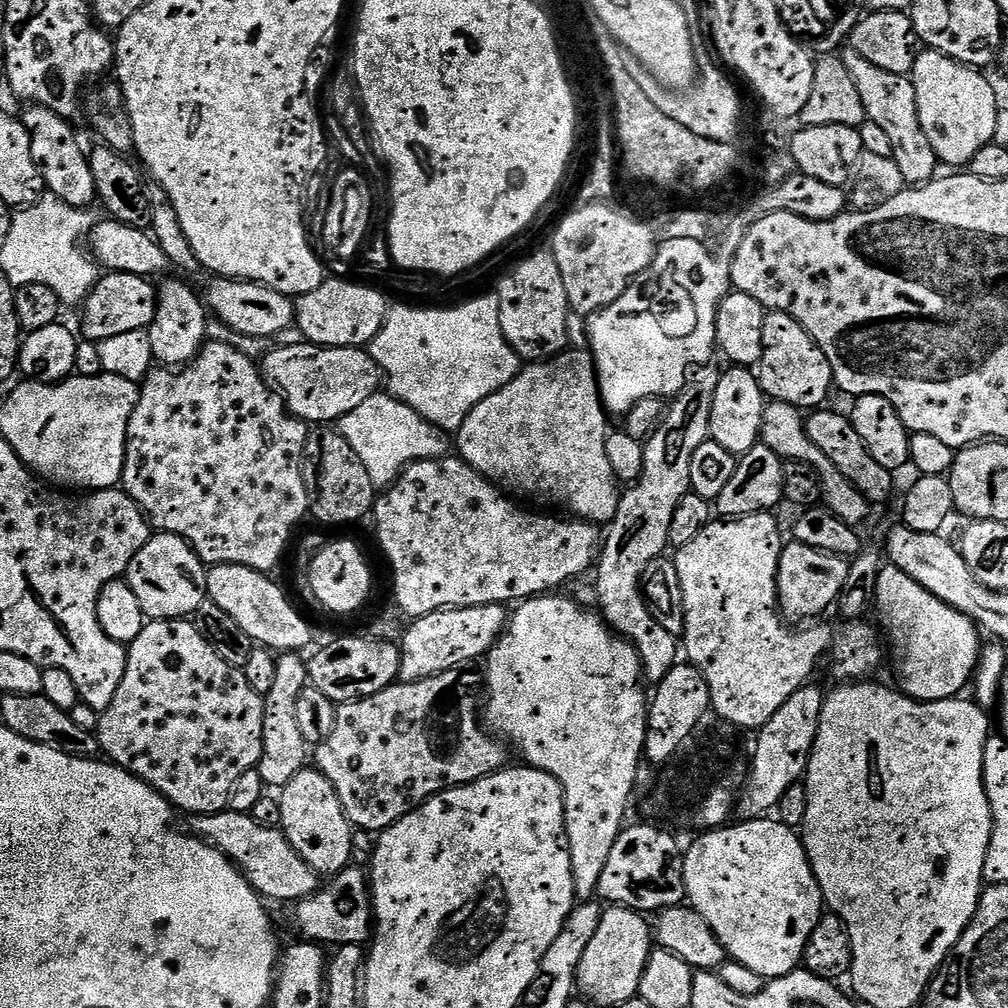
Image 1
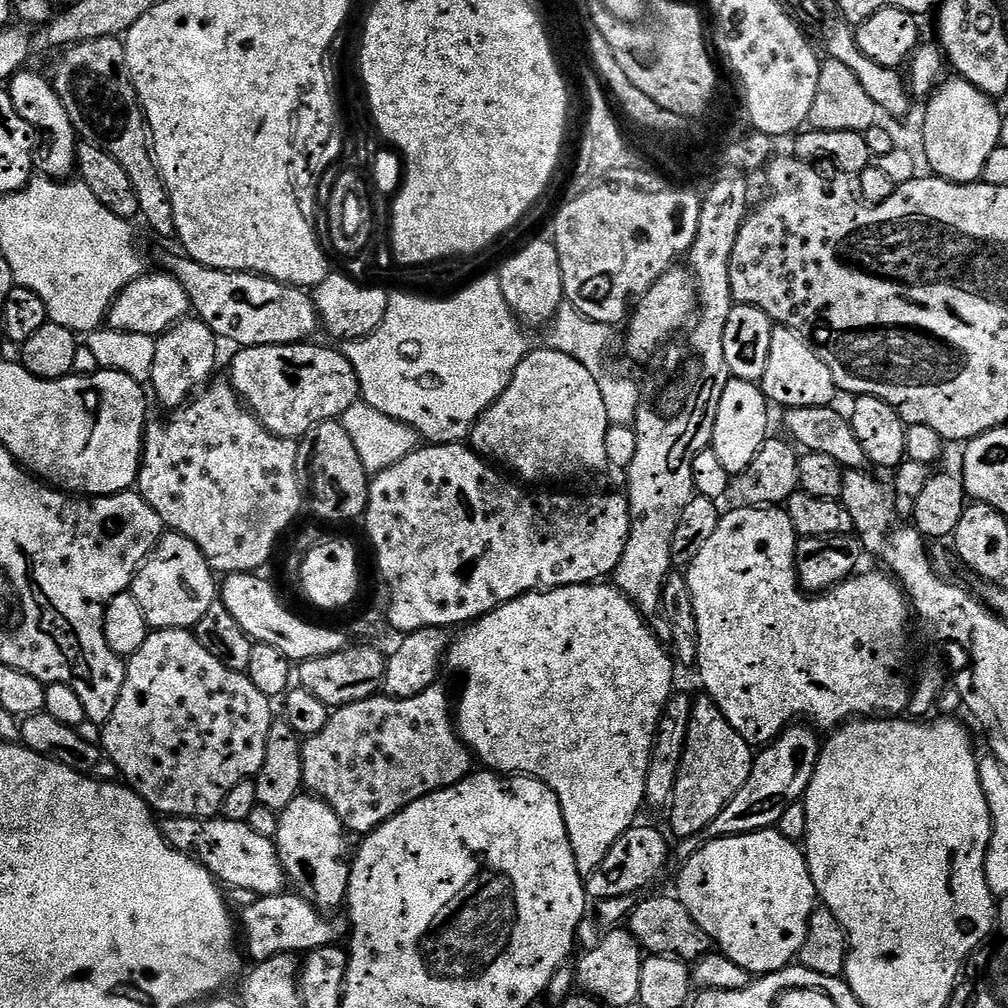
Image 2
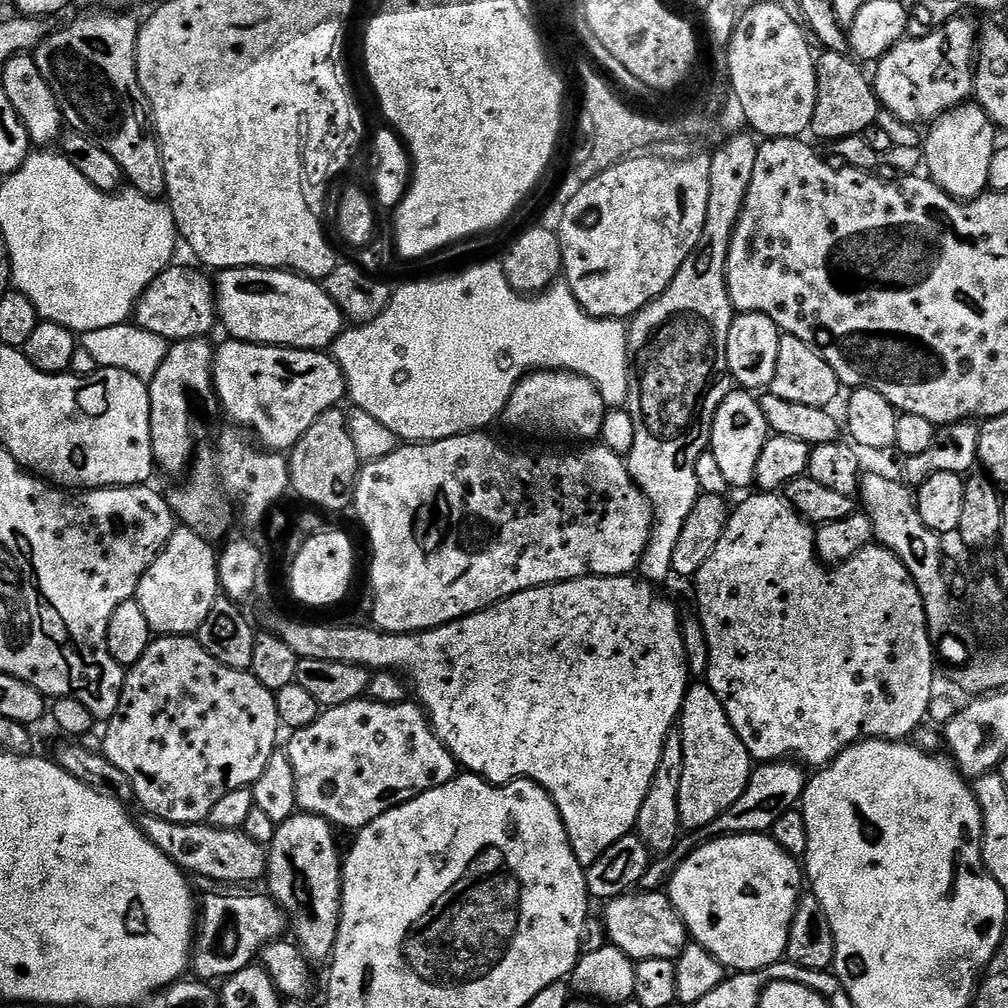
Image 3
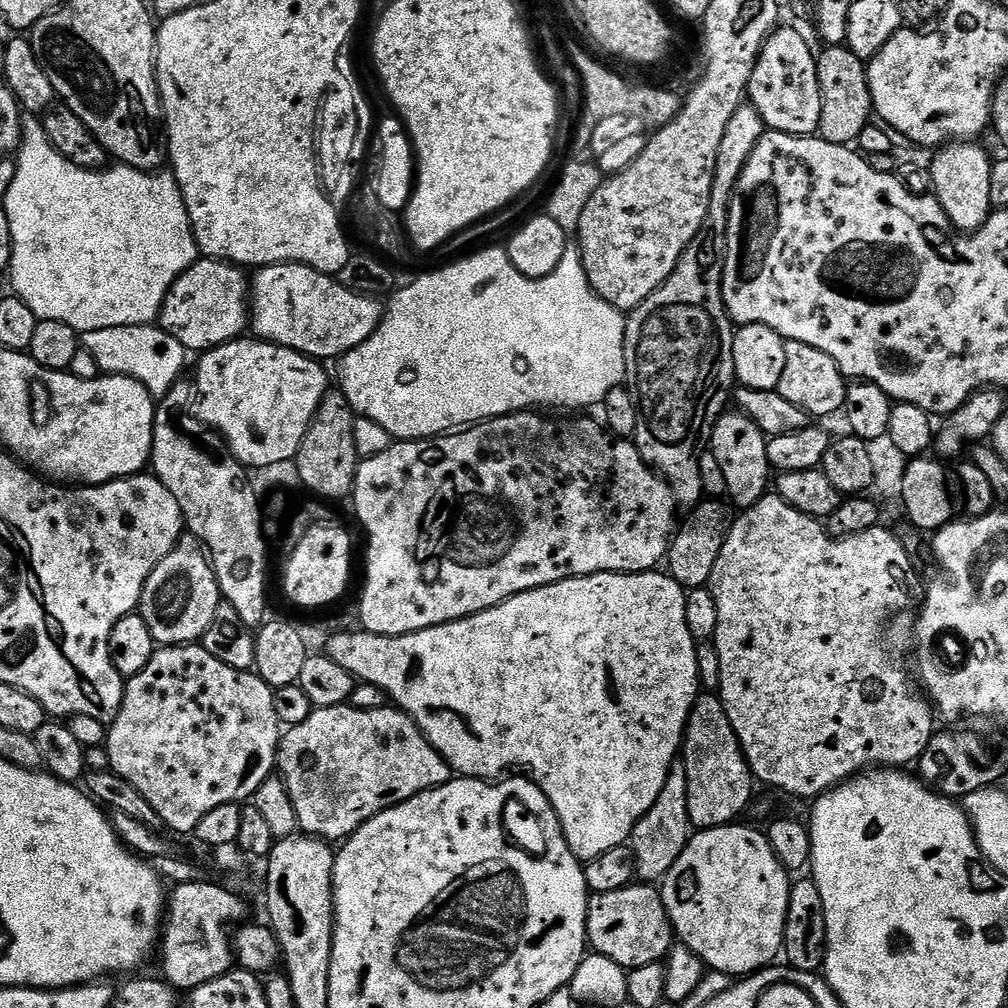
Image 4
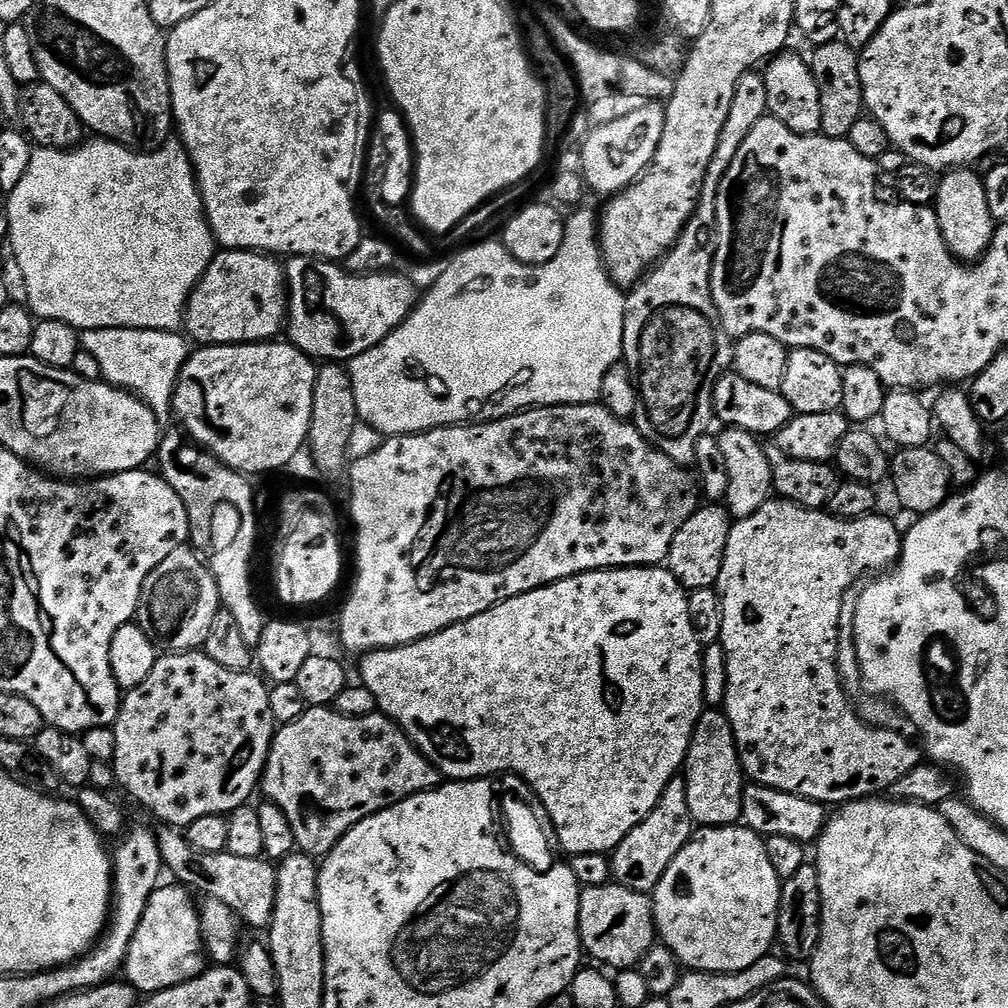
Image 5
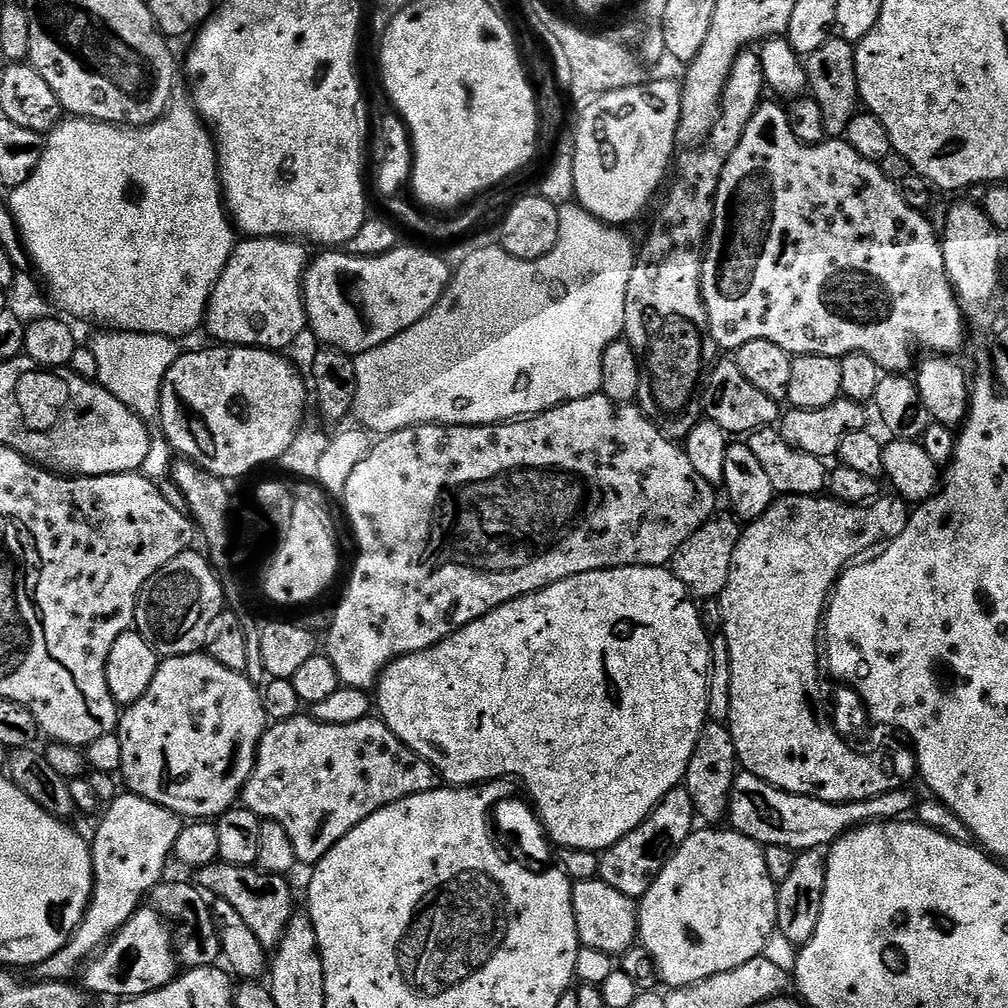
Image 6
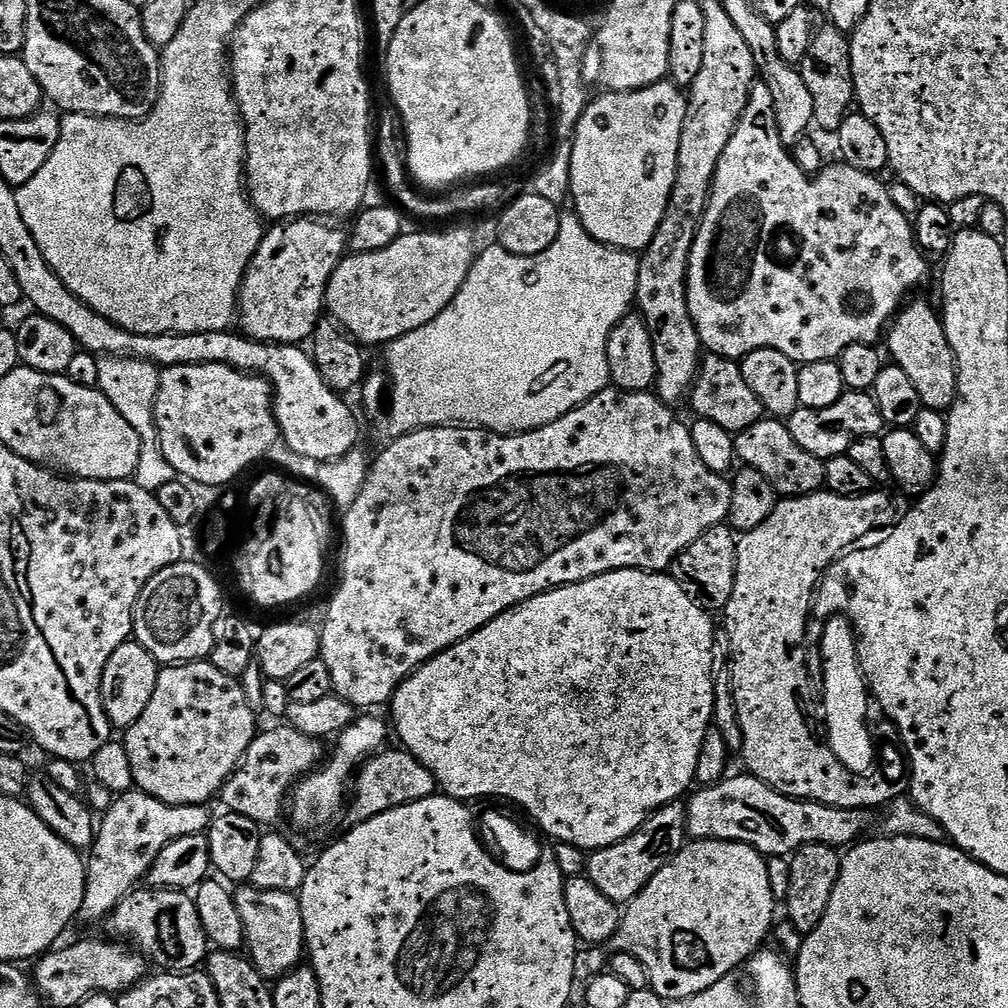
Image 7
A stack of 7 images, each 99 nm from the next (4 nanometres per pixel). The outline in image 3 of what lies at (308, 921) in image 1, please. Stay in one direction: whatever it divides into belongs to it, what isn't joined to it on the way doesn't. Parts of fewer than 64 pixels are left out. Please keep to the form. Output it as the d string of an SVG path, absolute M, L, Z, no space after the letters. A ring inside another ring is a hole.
M267 894L208 896L202 900L198 908L191 971L197 980L223 982L228 977L238 974L238 970L253 967L264 947L281 939L289 928L288 913Z

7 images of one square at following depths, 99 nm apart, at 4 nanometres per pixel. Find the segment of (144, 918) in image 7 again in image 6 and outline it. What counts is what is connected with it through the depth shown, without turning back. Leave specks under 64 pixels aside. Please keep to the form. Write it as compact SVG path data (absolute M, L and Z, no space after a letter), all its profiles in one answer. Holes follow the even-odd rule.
M180 880L174 881L173 884L168 883L161 882L152 889L150 904L178 929L174 947L179 963L185 969L213 967L221 959L222 945L220 932L216 928L216 919L212 916L209 897L195 883L183 884Z

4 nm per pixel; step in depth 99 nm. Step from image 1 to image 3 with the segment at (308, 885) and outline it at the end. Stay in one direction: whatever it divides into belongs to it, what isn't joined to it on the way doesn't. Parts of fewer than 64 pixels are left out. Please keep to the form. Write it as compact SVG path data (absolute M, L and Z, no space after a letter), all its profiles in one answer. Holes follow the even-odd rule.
M141 815L138 823L146 838L173 860L179 868L193 877L205 876L208 880L221 880L224 884L248 884L251 880L265 879L268 870L268 853L265 845L254 842L244 831L222 830L205 822L179 824L166 822L157 816Z

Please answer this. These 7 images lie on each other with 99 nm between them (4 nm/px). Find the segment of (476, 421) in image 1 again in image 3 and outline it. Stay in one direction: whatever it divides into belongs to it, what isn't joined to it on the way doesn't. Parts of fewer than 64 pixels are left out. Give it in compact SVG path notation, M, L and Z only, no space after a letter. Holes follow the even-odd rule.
M537 370L521 380L504 407L503 423L512 428L533 428L552 436L573 436L576 442L592 442L602 430L606 405L602 394L576 372Z

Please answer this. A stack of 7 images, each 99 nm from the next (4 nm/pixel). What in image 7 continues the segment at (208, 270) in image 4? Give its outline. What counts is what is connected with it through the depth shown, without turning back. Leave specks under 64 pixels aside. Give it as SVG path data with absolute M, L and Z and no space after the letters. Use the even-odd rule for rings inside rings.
M293 218L287 222L273 223L265 231L240 287L238 328L243 335L267 344L303 345L311 341L318 322L326 312L324 299L330 278L344 259L350 244L345 229L343 232L342 229L331 228L328 224L331 223L321 222L316 218Z

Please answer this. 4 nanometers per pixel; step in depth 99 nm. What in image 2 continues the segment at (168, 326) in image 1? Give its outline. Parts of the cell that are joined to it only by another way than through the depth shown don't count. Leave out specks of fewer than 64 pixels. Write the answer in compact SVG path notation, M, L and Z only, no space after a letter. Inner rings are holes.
M195 318L179 320L172 328L156 337L150 388L152 392L156 391L162 407L168 408L167 410L181 407L187 403L189 397L199 393L213 379L212 371L216 368L216 344L218 345L218 337L210 330L210 326Z

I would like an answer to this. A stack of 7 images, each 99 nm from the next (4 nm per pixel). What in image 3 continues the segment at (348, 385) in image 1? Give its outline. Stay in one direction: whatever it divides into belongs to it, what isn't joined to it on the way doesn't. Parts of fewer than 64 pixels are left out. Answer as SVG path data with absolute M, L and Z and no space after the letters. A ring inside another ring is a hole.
M231 338L225 341L221 348L219 345L215 349L216 361L212 364L215 399L224 407L225 414L233 420L229 421L251 433L265 449L287 453L300 441L302 434L310 430L310 426L319 416L326 414L326 410L337 407L341 403L340 399L345 399L344 375L327 351L278 348L270 344L245 344L243 340Z

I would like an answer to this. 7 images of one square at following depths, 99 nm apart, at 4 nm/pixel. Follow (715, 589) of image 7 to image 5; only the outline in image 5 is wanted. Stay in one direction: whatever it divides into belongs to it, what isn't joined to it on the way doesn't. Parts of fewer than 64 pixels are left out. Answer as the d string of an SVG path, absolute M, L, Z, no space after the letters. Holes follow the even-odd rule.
M716 502L705 503L694 514L690 514L686 522L682 522L682 530L678 530L678 534L674 534L674 542L670 542L666 567L685 590L715 589L719 585L722 558L726 554L726 542L730 542L733 523L732 513Z

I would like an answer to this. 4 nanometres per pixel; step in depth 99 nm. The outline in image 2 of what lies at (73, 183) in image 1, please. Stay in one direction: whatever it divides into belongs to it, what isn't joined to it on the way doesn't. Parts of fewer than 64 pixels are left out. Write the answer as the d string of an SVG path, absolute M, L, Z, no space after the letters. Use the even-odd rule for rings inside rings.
M21 69L8 82L11 101L18 116L32 126L37 134L36 148L32 152L33 169L47 179L64 180L75 171L78 137L51 81L45 75L43 77L30 69Z

